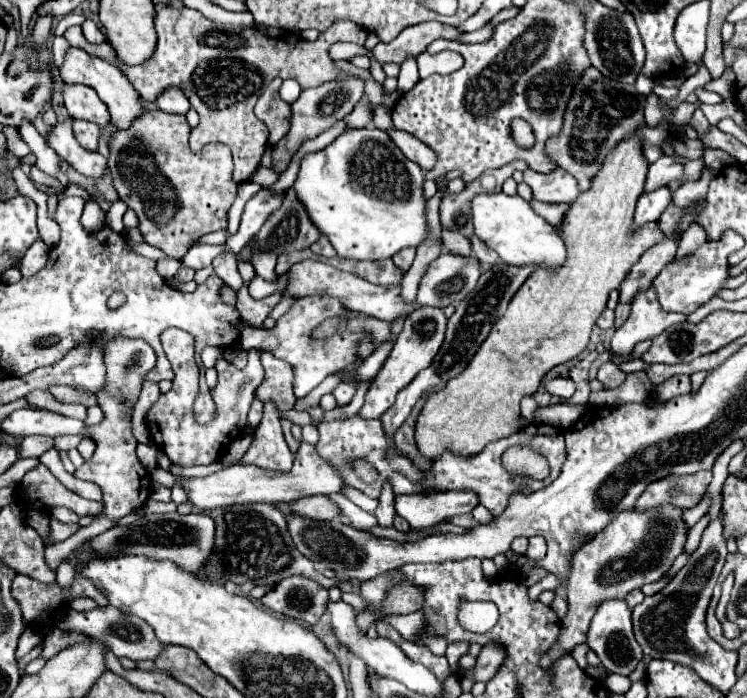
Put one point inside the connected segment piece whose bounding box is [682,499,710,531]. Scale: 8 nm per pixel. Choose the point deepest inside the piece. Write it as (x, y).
(696, 513)

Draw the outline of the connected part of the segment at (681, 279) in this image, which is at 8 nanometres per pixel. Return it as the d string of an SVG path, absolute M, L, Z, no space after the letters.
M706 241L694 253L682 259L672 259L654 279L652 287L658 293L658 301L666 311L678 311L688 315L696 311L700 305L704 305L706 301L710 301L712 297L716 297L716 293L724 289L724 283L728 279L730 279L730 265L726 257L718 251L718 243Z

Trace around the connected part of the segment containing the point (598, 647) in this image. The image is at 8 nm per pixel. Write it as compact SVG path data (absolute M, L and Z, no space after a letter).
M612 599L612 601L604 601L596 615L594 615L594 625L590 625L588 631L588 647L598 655L600 663L610 671L610 673L620 673L620 675L630 675L636 665L642 661L642 649L638 645L638 641L634 639L634 631L632 631L632 621L630 621L630 609L626 607L624 601Z

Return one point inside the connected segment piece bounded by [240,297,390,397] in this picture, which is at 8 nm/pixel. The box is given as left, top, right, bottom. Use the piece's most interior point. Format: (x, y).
(290, 340)

